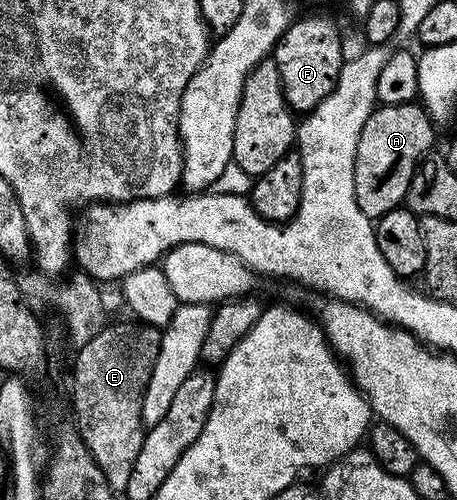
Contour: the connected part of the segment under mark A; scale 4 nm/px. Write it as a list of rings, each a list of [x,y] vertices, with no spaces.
[[[419,103],[385,104],[373,108],[370,118],[366,118],[366,126],[362,126],[362,134],[358,134],[358,154],[354,158],[354,198],[358,198],[358,210],[362,210],[362,214],[379,218],[391,208],[404,204],[404,196],[421,160],[431,153],[428,151],[432,148],[435,130],[432,117]]]

